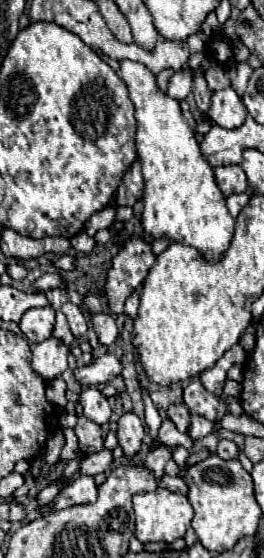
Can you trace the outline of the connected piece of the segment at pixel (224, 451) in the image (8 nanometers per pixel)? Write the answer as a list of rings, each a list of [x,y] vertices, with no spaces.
[[[222,439],[218,443],[218,449],[216,449],[216,455],[222,457],[222,459],[236,459],[240,453],[240,449],[236,447],[236,443],[232,443],[230,439]]]

